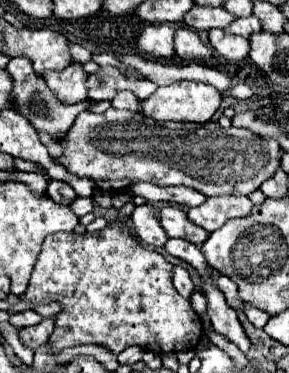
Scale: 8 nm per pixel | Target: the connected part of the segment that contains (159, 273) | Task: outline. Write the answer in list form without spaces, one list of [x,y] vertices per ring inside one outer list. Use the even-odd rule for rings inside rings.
[[[123,225],[105,227],[105,231],[97,235],[55,233],[45,239],[31,275],[31,283],[21,299],[33,303],[57,299],[59,303],[63,303],[63,311],[55,315],[55,329],[51,335],[51,345],[55,347],[51,349],[53,353],[81,343],[105,345],[115,355],[131,345],[139,345],[145,351],[153,353],[179,353],[187,349],[193,351],[203,337],[203,327],[189,299],[183,299],[175,291],[171,283],[171,269],[173,265],[163,255],[141,247],[141,243]]]

